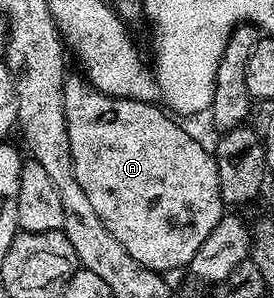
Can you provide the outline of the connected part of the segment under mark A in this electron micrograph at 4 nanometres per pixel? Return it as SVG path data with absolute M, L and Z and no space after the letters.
M68 77L64 81L63 103L67 109L67 131L71 141L71 155L75 158L75 175L77 184L81 184L81 192L85 192L85 196L89 198L89 204L93 204L93 212L97 212L101 224L105 224L105 228L115 237L117 244L121 244L121 248L125 248L125 252L129 252L129 256L133 256L133 260L137 260L137 264L141 264L146 270L156 272L168 272L167 270L175 270L178 266L190 267L197 248L201 248L201 244L205 244L205 236L209 236L209 232L213 232L213 228L225 213L225 203L223 197L219 195L217 164L212 151L208 147L206 150L197 139L191 138L190 132L182 130L174 122L176 119L170 113L160 109L158 105L139 102L136 98L114 98L108 94L102 94L100 90L92 87L86 77L78 77Z

